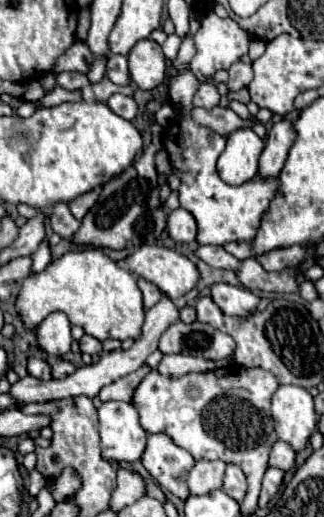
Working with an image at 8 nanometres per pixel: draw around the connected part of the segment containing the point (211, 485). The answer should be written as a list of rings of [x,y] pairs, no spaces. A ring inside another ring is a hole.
[[[196,461],[188,475],[188,487],[192,495],[206,495],[222,487],[226,463],[224,461]]]

